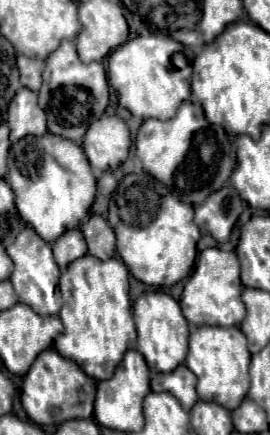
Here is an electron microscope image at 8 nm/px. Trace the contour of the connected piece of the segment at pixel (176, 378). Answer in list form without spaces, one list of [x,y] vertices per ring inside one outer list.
[[[178,365],[170,373],[154,373],[152,375],[152,391],[172,393],[176,399],[180,399],[184,411],[190,411],[192,405],[198,401],[196,375],[192,375],[192,371],[188,371],[186,365]]]

